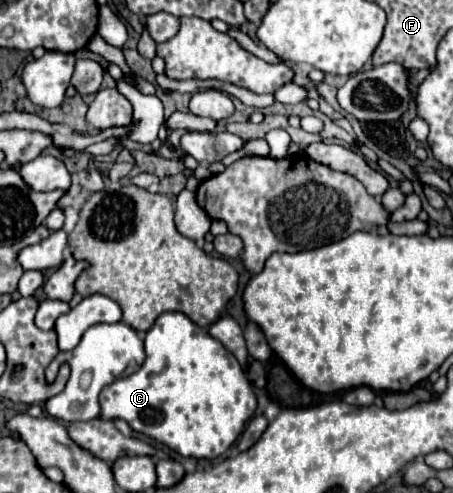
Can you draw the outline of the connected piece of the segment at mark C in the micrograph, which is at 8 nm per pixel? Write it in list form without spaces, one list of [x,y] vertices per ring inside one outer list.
[[[162,313],[146,333],[146,361],[130,377],[106,385],[100,395],[100,407],[100,419],[120,417],[128,421],[134,431],[168,445],[182,457],[214,459],[238,439],[246,423],[252,419],[256,397],[240,363],[218,339],[210,337],[206,329],[192,323],[184,313]]]

